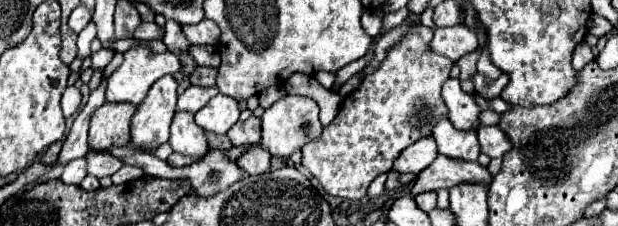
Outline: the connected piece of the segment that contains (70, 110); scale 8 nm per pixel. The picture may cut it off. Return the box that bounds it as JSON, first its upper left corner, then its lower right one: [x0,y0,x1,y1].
[62,86,82,118]

